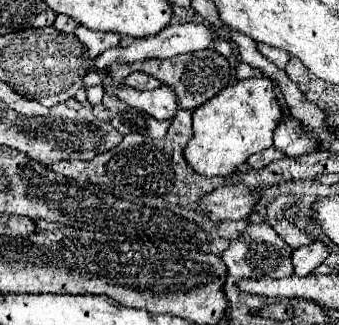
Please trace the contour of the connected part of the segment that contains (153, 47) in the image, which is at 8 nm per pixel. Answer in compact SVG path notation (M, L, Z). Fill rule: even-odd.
M178 24L178 26L166 26L162 32L158 32L152 38L142 38L142 40L134 40L130 46L118 46L118 48L110 48L106 52L102 52L96 60L94 60L94 70L96 72L106 72L108 66L112 64L124 64L124 62L142 62L148 58L174 58L178 54L186 54L186 52L196 52L196 50L204 50L204 48L212 48L212 40L216 38L214 30L210 30L204 24Z

